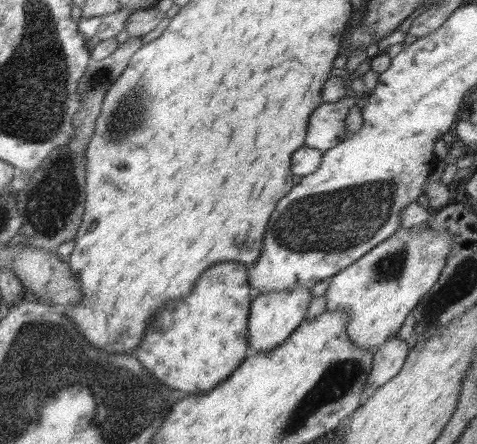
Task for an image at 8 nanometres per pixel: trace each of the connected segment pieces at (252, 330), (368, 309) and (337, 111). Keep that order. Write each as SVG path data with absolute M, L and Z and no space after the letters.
M299 286L291 292L261 292L251 299L247 317L247 338L250 352L269 352L285 342L287 336L301 324L311 300L311 287Z
M428 210L430 216L426 224L397 228L389 238L329 278L323 294L325 308L327 312L343 310L347 314L349 321L345 332L357 348L374 351L387 336L395 334L405 316L440 276L453 245L453 234L449 230L433 232L429 223L437 211Z
M344 96L337 102L317 105L309 115L304 146L323 153L342 142L346 137L345 117L354 103L353 96Z

